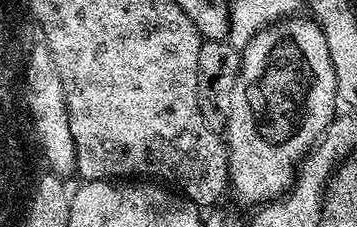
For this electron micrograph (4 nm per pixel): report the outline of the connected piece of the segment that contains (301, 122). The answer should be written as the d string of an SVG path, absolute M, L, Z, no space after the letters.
M301 16L274 21L253 34L248 45L244 46L241 69L227 93L229 113L227 109L223 140L229 146L228 184L231 193L252 207L276 201L289 192L295 180L295 166L320 141L339 109L335 67L331 67L327 39L316 20Z

